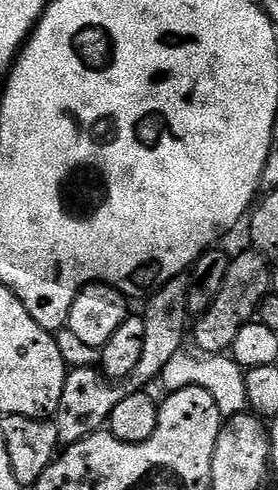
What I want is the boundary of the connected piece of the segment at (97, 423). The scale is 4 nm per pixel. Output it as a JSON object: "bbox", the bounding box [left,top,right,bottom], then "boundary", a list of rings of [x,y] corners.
{"bbox":[53,277,190,445],"boundary":[[[180,277],[171,279],[164,287],[160,287],[146,300],[147,311],[142,312],[145,321],[145,341],[141,345],[141,361],[137,361],[137,369],[133,369],[133,373],[122,381],[112,381],[102,373],[97,373],[91,367],[75,367],[72,366],[67,373],[65,381],[65,389],[61,393],[61,401],[53,416],[53,421],[57,425],[57,433],[59,434],[60,444],[70,445],[81,441],[85,437],[89,437],[93,432],[100,430],[110,420],[113,409],[127,395],[132,395],[135,391],[141,391],[150,388],[150,383],[160,378],[165,369],[165,365],[169,365],[169,361],[173,361],[175,355],[180,354],[183,343],[183,334],[189,331],[189,285],[190,278]]]}

